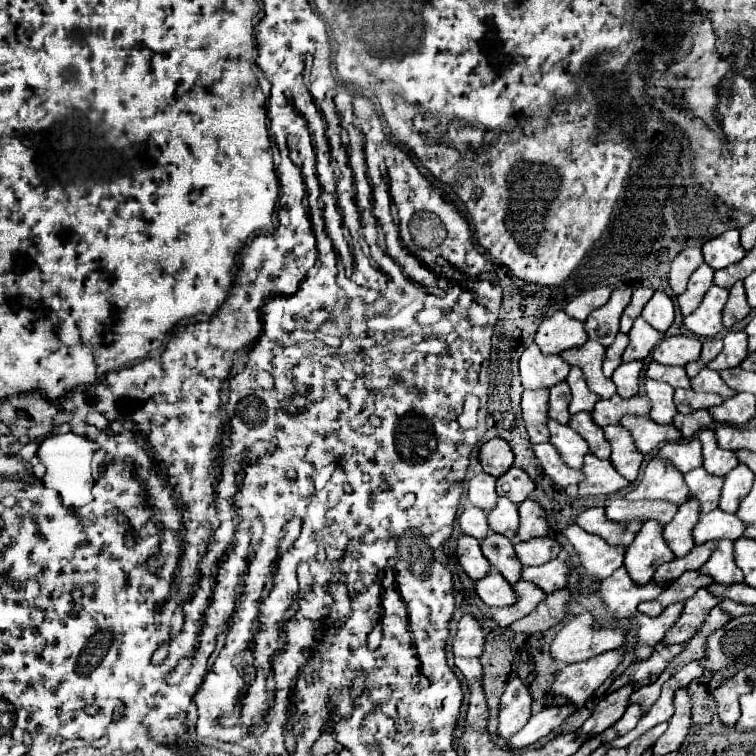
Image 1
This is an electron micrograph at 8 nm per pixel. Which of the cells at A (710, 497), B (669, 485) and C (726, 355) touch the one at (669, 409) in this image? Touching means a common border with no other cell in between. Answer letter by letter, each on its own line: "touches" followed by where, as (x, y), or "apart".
A: apart
B: apart
C: apart

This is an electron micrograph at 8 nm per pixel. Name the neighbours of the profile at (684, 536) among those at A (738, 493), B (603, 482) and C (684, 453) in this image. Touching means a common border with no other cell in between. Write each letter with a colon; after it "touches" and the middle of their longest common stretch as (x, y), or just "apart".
A: apart
B: apart
C: apart

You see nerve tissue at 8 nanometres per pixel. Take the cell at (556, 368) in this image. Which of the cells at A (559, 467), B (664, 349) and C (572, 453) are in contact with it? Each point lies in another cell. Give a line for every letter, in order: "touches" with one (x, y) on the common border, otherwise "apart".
A: apart
B: apart
C: apart

